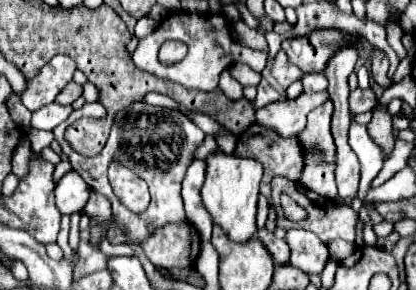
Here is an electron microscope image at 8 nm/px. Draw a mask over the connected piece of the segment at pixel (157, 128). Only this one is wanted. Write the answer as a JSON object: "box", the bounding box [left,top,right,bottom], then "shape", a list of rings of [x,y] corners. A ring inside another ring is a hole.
{"box":[53,103,205,237],"shape":[[[85,103],[81,109],[73,111],[67,121],[63,121],[59,127],[53,129],[55,139],[59,141],[61,149],[69,155],[73,169],[83,177],[83,181],[93,191],[105,195],[111,201],[115,221],[123,219],[123,203],[115,197],[113,189],[109,185],[109,179],[107,179],[109,161],[111,159],[123,161],[123,165],[127,165],[129,169],[135,169],[135,173],[139,173],[149,183],[149,189],[151,189],[149,207],[143,213],[139,213],[137,219],[123,219],[123,225],[127,225],[127,229],[131,231],[131,237],[143,237],[143,233],[147,233],[147,229],[153,229],[155,225],[183,221],[185,211],[183,211],[183,199],[181,199],[181,181],[185,177],[189,163],[193,161],[195,149],[203,143],[205,133],[175,109],[161,109],[161,107],[153,107],[149,103],[135,103],[135,105],[129,105],[127,109],[123,109],[121,113],[117,113],[115,125],[111,127],[111,135],[105,143],[105,149],[99,155],[83,157],[79,153],[75,153],[71,149],[71,145],[65,141],[65,129],[81,117],[105,117],[105,115],[107,115],[107,111],[103,109],[101,103]]]}

